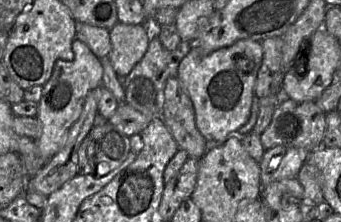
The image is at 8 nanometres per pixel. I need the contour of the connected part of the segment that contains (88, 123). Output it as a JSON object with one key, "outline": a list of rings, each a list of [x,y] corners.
{"outline":[[[101,86],[88,94],[82,113],[70,128],[63,147],[35,176],[28,179],[25,190],[47,197],[79,174],[78,149],[93,128],[100,94]]]}

